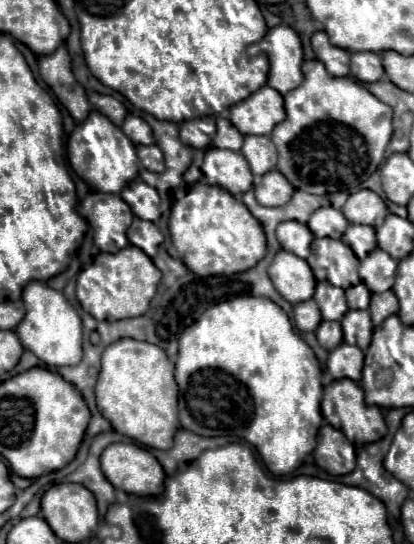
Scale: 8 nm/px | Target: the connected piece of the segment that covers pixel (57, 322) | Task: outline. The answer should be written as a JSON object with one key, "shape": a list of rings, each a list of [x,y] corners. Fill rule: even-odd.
{"shape":[[[29,282],[23,290],[23,302],[27,314],[23,322],[17,326],[17,336],[21,344],[31,350],[37,358],[41,358],[47,366],[75,366],[81,362],[81,340],[83,326],[75,308],[67,302],[63,292],[57,292],[41,282]]]}

